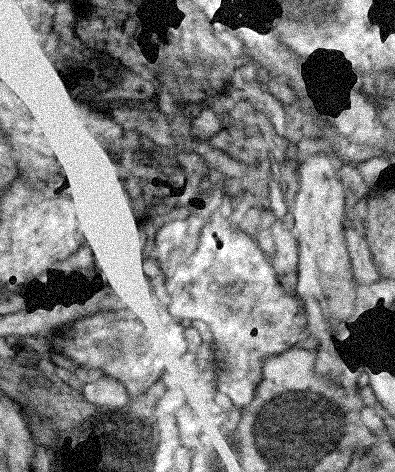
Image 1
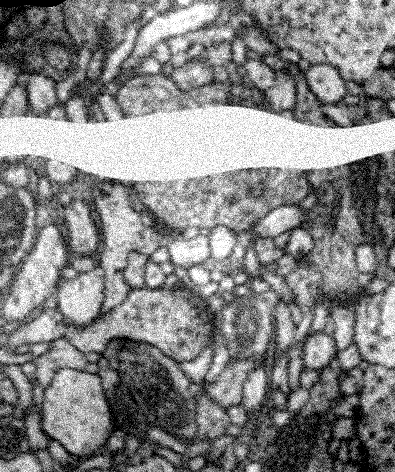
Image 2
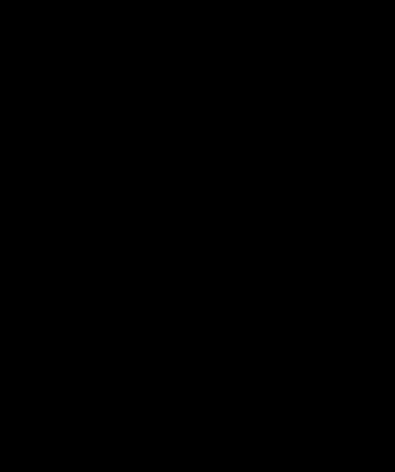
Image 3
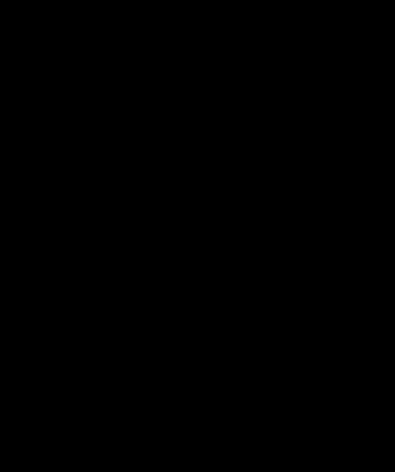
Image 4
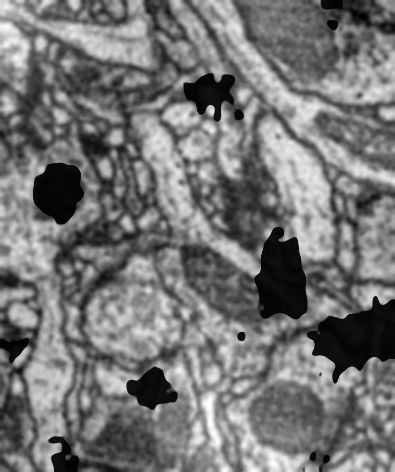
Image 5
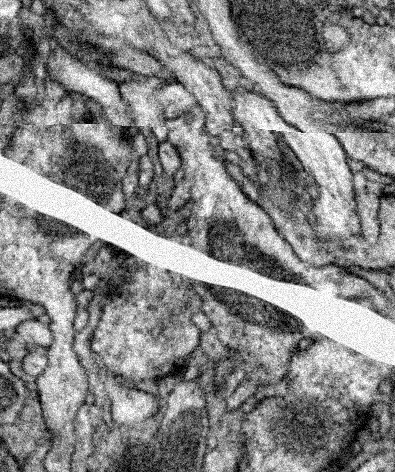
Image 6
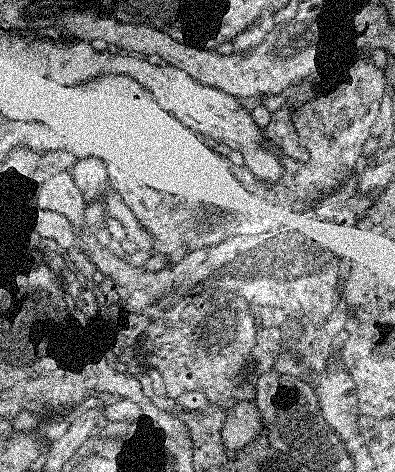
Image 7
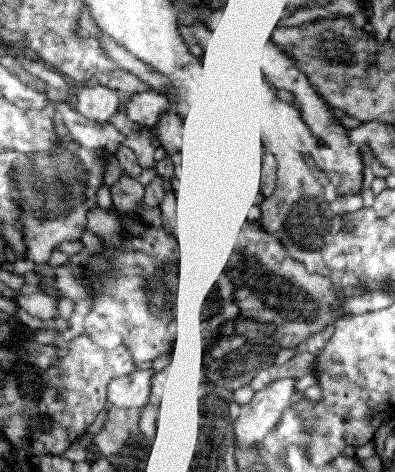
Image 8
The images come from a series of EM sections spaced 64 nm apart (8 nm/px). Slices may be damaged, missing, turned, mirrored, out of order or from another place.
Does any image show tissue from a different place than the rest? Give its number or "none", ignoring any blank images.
2

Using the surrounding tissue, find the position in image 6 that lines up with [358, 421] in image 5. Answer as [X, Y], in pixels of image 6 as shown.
[374, 428]

